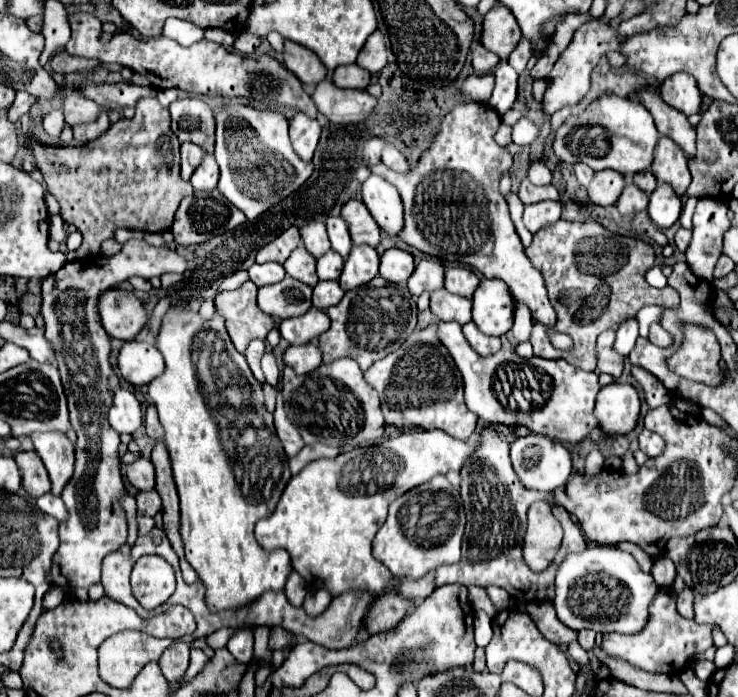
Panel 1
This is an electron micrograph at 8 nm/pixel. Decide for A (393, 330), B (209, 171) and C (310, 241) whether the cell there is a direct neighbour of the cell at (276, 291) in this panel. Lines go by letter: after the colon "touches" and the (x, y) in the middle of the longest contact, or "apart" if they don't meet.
A: apart
B: apart
C: apart

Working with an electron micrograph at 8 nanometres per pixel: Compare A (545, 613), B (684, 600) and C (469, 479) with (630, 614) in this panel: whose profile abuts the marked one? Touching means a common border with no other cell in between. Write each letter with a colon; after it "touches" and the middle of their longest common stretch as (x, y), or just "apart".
A: touches (560, 620)
B: apart
C: touches (558, 565)

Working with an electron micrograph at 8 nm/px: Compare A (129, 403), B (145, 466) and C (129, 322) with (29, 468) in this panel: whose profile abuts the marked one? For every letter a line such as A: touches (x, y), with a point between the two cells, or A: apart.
A: apart
B: apart
C: apart

